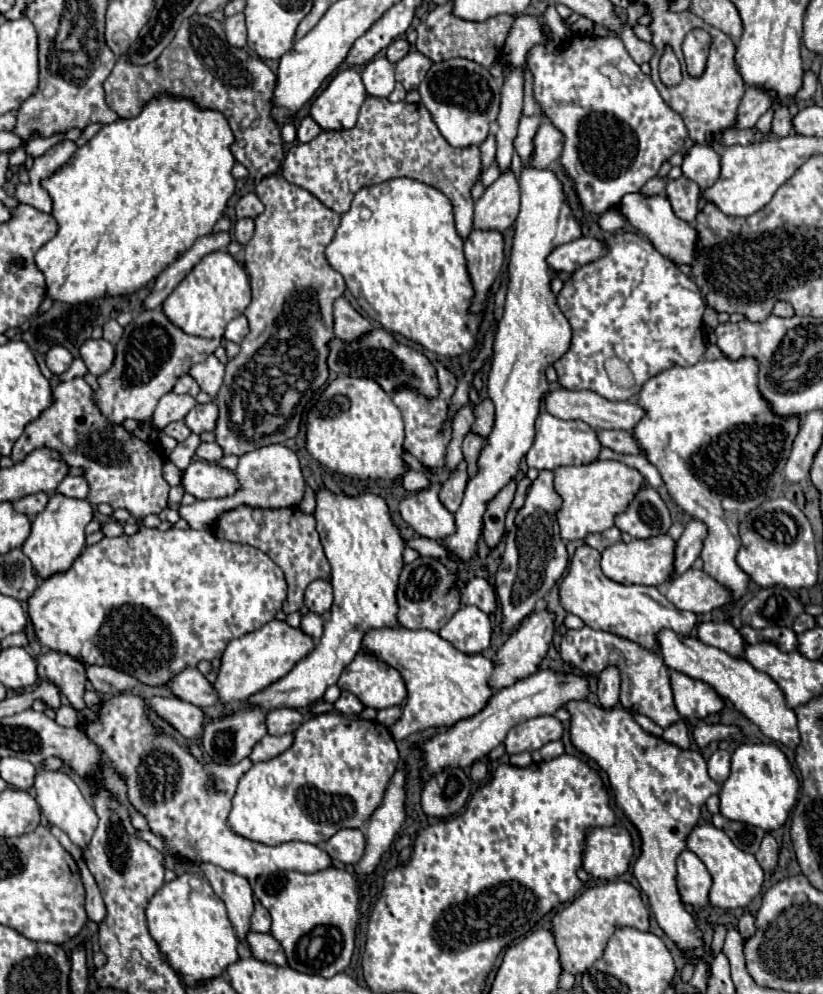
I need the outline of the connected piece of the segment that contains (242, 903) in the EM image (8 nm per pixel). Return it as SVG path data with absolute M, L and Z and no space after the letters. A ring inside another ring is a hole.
M201 864L199 866L209 880L215 894L225 902L229 920L237 932L239 942L247 948L247 934L249 934L249 920L253 912L253 890L249 882L233 872L227 872L213 864Z

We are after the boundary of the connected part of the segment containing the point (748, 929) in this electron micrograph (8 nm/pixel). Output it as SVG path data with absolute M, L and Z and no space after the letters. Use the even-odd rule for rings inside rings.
M743 914L743 916L741 916L741 920L739 920L737 930L739 930L739 934L741 934L745 940L747 940L747 938L751 938L751 936L753 936L753 932L755 932L753 916L751 916L751 914Z

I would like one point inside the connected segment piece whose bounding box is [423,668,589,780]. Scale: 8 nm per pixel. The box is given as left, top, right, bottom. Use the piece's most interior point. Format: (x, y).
(544, 692)

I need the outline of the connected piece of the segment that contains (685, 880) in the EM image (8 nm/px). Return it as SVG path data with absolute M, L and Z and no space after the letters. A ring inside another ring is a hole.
M683 850L677 860L677 870L677 886L681 892L681 900L695 908L707 906L713 880L705 864L691 850Z

